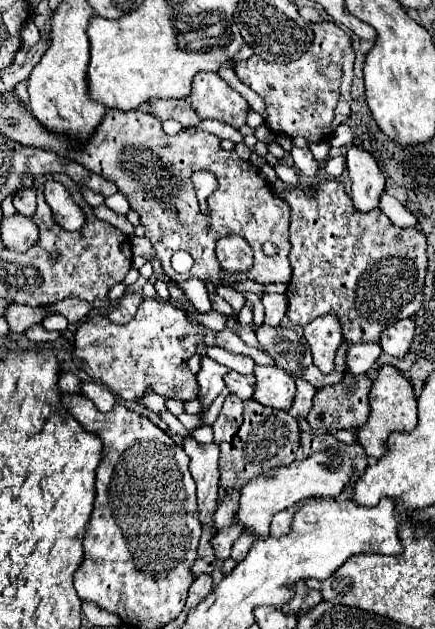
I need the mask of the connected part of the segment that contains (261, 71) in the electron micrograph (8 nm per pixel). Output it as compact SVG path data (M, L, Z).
M331 21L311 25L315 37L309 51L291 63L265 63L259 55L239 61L239 79L265 101L265 125L275 135L305 137L309 143L325 141L349 117L355 53L349 35Z

